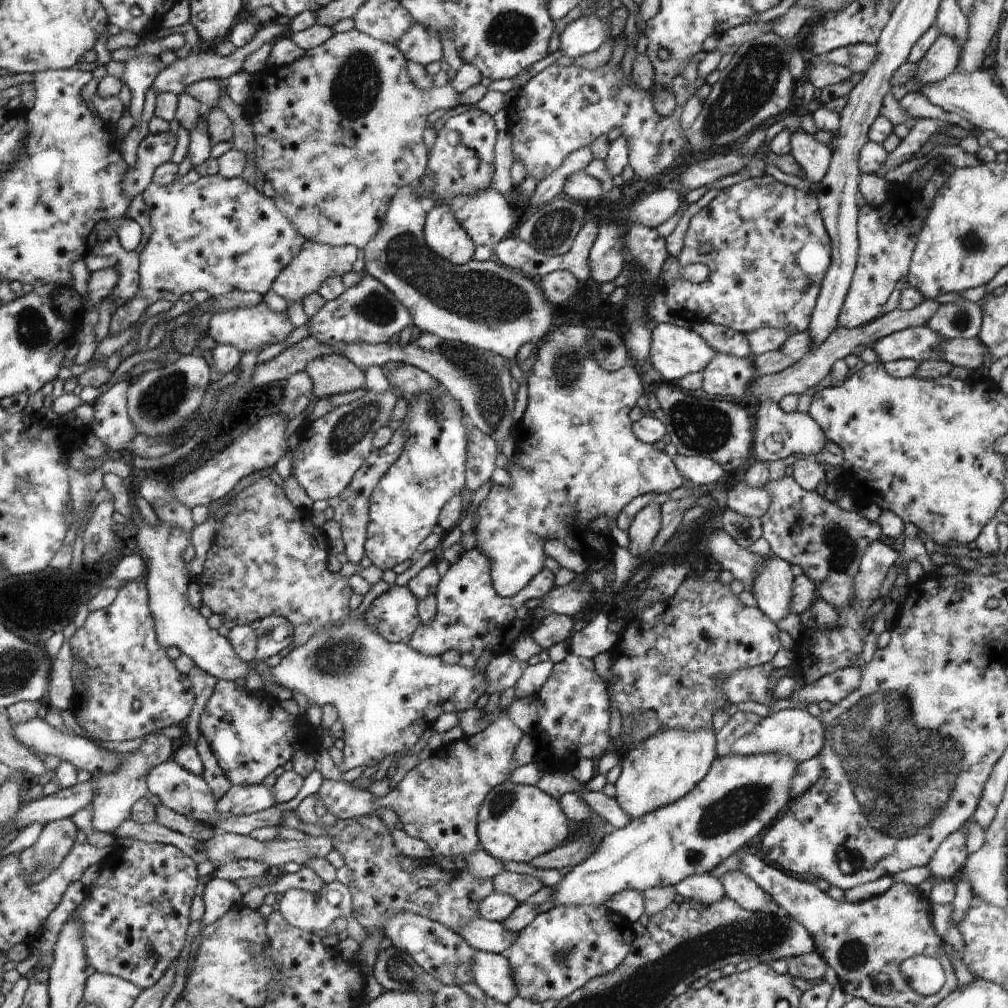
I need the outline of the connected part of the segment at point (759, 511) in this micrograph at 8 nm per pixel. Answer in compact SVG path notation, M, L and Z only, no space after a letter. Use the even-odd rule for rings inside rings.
M743 481L727 491L727 508L744 516L760 518L770 506L772 493L768 489L750 488Z

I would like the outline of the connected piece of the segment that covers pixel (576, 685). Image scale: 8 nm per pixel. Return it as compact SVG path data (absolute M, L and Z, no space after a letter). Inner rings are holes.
M569 653L564 660L554 664L552 674L542 685L542 688L536 693L537 714L540 728L546 732L546 736L552 742L554 752L562 754L562 748L570 750L576 760L580 758L600 758L608 750L610 744L610 734L608 734L608 724L610 724L610 700L608 700L606 684L594 670L592 660L576 656Z

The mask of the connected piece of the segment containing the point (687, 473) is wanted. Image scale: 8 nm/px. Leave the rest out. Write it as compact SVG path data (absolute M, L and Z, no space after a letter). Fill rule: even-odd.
M677 454L672 460L682 479L685 482L693 483L696 487L714 486L718 478L725 472L716 461L708 457L687 457Z

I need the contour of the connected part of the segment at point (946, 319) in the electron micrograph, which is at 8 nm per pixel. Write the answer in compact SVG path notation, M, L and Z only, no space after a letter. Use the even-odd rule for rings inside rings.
M968 299L938 307L926 326L944 339L973 339L979 335L982 310Z

